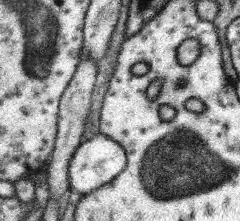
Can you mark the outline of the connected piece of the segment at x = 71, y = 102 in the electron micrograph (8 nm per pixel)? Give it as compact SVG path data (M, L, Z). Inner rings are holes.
M81 58L81 64L78 66L78 72L74 76L74 80L70 82L70 86L66 89L64 96L61 98L61 113L59 120L59 131L57 134L57 146L51 155L51 165L49 166L49 184L50 192L58 203L58 198L62 198L62 194L66 190L71 189L70 177L68 174L69 164L74 156L75 150L82 144L82 136L86 130L86 120L90 116L90 108L92 108L92 96L94 96L94 88L98 82L98 66L94 60L90 58Z

